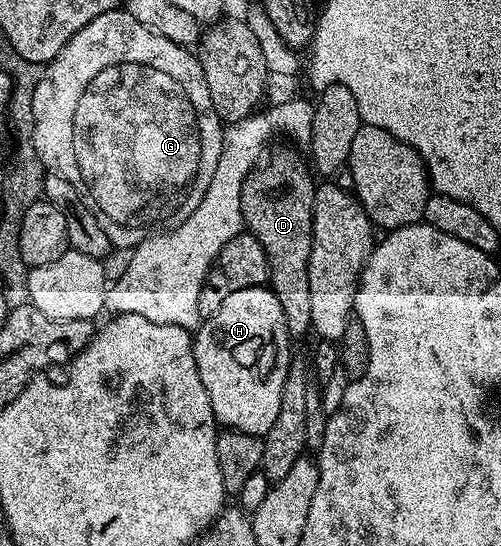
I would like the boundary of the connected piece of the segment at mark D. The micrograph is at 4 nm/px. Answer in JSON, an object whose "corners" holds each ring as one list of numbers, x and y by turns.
{"corners":[[287,148,273,152,265,162,256,164,247,176,241,188,241,212,244,227,265,250,270,266,269,287,277,294,281,310,285,313,288,335,298,340,310,333,312,322,308,260,312,253,312,208,316,185,311,180,308,165,305,160,303,165,297,153]]}

